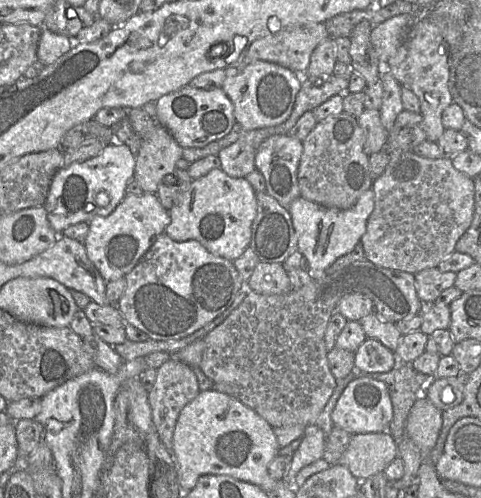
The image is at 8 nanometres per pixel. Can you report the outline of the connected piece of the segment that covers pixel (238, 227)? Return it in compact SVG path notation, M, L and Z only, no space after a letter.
M220 168L213 169L206 175L193 179L179 202L169 210L171 222L164 233L175 241L197 240L212 254L234 261L250 246L252 224L258 207L256 195L245 177L231 177Z

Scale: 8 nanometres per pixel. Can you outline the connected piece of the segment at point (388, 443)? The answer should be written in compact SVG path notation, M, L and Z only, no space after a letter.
M360 433L351 436L338 464L345 466L361 481L384 472L396 457L396 441L390 433Z

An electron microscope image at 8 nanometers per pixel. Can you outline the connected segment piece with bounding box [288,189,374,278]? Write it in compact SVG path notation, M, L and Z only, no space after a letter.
M366 190L354 206L347 210L327 208L302 196L294 199L288 207L292 224L298 238L298 250L306 258L308 271L315 278L338 258L350 253L361 242L369 216L374 209L374 193Z

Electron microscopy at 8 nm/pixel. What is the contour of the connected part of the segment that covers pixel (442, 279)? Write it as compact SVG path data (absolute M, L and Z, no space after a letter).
M437 267L422 270L415 276L415 289L423 304L432 304L446 289L454 286L455 272L442 272Z

